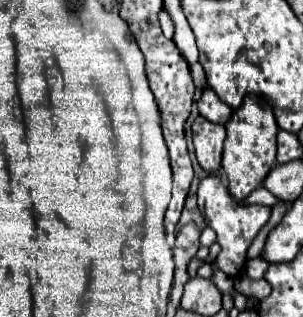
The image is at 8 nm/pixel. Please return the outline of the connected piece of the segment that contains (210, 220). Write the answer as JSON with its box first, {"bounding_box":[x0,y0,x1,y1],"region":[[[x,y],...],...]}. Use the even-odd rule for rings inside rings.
{"bounding_box":[197,176,271,278],"region":[[[207,176],[201,180],[199,184],[199,192],[197,192],[199,200],[197,200],[198,208],[205,216],[207,216],[207,224],[215,230],[217,234],[217,242],[221,244],[221,252],[217,256],[217,266],[231,278],[235,278],[245,262],[247,262],[247,248],[251,246],[253,238],[257,236],[257,232],[267,224],[269,216],[271,216],[271,208],[269,206],[259,206],[259,204],[237,204],[231,194],[227,192],[227,188],[223,186],[223,182],[219,180],[219,176]]]}

